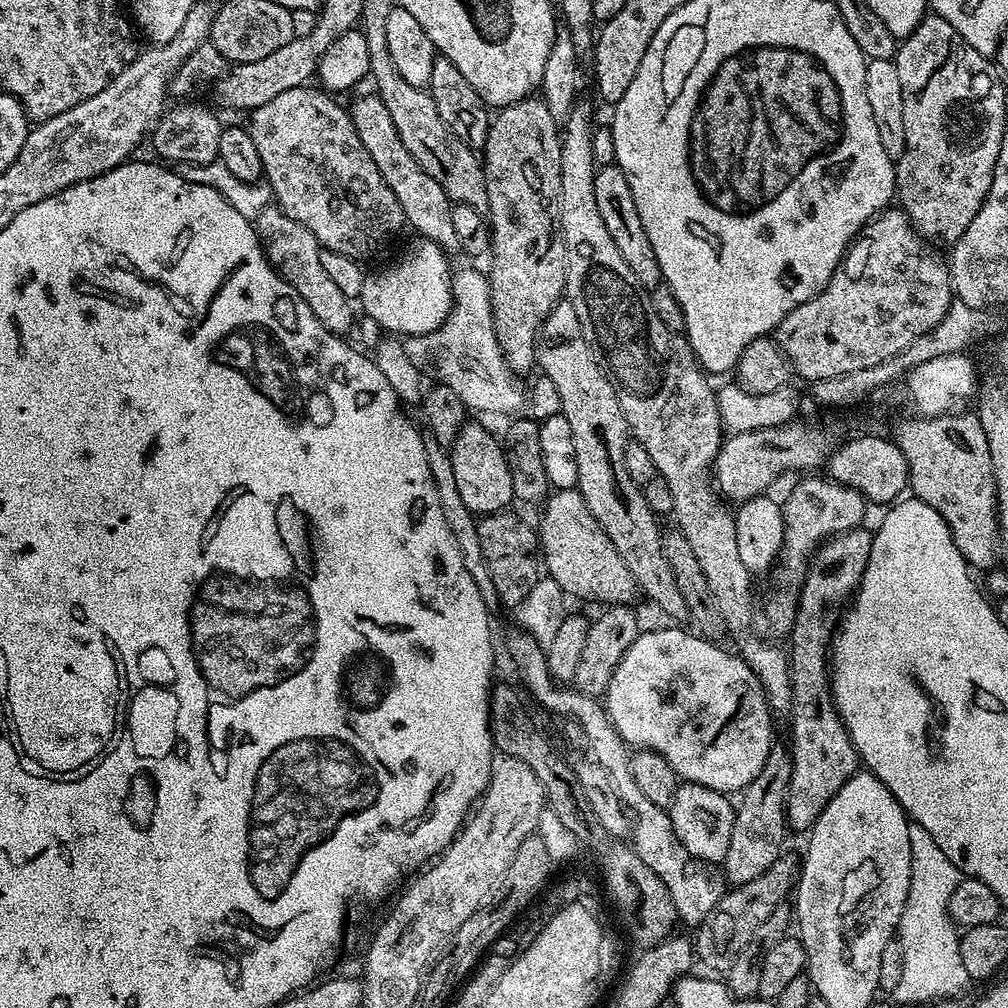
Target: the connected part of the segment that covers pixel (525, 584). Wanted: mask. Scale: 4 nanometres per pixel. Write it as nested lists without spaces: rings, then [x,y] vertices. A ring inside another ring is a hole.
[[[512,510],[493,512],[490,516],[479,517],[476,525],[478,538],[482,542],[482,554],[492,575],[494,590],[500,604],[516,610],[533,589],[536,580],[542,576],[542,560],[538,552],[538,532]]]

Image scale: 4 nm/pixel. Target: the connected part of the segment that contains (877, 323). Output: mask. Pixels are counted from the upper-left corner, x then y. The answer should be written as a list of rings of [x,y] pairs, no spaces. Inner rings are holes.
[[[889,206],[875,218],[869,220],[860,229],[859,236],[849,244],[848,251],[844,253],[844,258],[834,270],[828,285],[814,298],[802,302],[802,306],[790,310],[790,314],[786,314],[786,318],[782,318],[782,322],[776,328],[775,342],[784,352],[791,371],[795,375],[797,372],[802,379],[808,380],[807,382],[815,382],[826,378],[838,378],[838,374],[850,374],[854,370],[862,370],[866,366],[878,366],[878,362],[886,362],[886,358],[894,358],[894,354],[906,350],[906,346],[910,346],[910,342],[914,342],[914,338],[922,338],[922,334],[926,334],[931,328],[938,326],[938,322],[942,322],[942,318],[946,318],[948,307],[952,305],[954,289],[950,268],[945,257],[943,260],[938,253],[932,251],[936,251],[933,245],[925,241],[924,237],[917,232],[915,226],[910,222],[908,215],[899,207]]]

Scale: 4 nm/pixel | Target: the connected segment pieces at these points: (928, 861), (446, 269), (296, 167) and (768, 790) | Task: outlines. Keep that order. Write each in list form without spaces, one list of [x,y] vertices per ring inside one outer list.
[[[909,823],[910,830],[910,894],[906,906],[898,913],[902,946],[902,979],[894,993],[897,1005],[928,1004],[931,1000],[944,1000],[956,996],[970,984],[966,966],[962,966],[960,932],[948,912],[950,894],[959,886],[962,874],[934,842],[930,830]]]
[[[423,238],[413,239],[413,244],[409,246],[408,249],[405,250],[404,253],[400,256],[400,261],[397,262],[393,268],[388,268],[385,272],[376,272],[373,274],[365,275],[364,277],[364,285],[362,286],[362,294],[358,298],[358,304],[360,304],[364,309],[362,309],[363,315],[369,316],[370,318],[374,318],[374,322],[378,322],[380,324],[381,329],[385,333],[395,334],[400,338],[407,338],[409,336],[421,336],[422,334],[430,334],[434,330],[438,330],[438,326],[442,326],[442,322],[444,319],[448,317],[452,312],[452,277],[454,275],[454,268],[451,268],[448,265],[448,256],[449,253],[445,251],[445,249],[440,248],[434,243],[433,240],[425,240]]]
[[[312,87],[282,90],[282,94],[266,102],[266,106],[252,109],[246,127],[264,163],[263,179],[272,189],[279,208],[290,218],[302,222],[302,226],[314,234],[321,249],[363,261],[364,256],[374,255],[400,227],[405,227],[404,211],[390,186],[386,186],[378,166],[374,166],[374,158],[366,154],[366,146],[362,146],[358,130],[354,130],[349,109],[345,105],[343,108],[336,101],[339,99],[323,87]]]
[[[780,742],[773,743],[762,770],[744,785],[740,804],[738,800],[734,808],[736,817],[730,834],[730,850],[726,850],[722,861],[722,871],[729,885],[740,885],[757,878],[785,851],[786,801],[791,777],[791,751],[785,745],[783,748]]]

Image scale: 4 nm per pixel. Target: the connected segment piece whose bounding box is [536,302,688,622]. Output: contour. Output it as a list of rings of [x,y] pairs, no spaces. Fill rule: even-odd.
[[[561,302],[550,310],[550,314],[544,319],[544,324],[540,328],[540,334],[536,337],[536,363],[539,371],[550,378],[550,382],[554,382],[554,386],[558,390],[559,396],[562,398],[562,406],[560,413],[566,418],[566,422],[570,422],[570,431],[574,433],[574,458],[578,458],[578,482],[576,488],[582,494],[582,498],[586,498],[586,506],[590,510],[590,514],[594,514],[594,518],[598,522],[598,526],[602,526],[602,530],[606,530],[606,538],[610,538],[610,542],[614,542],[614,550],[618,550],[618,554],[622,558],[622,562],[626,562],[626,566],[630,570],[630,574],[636,580],[636,587],[652,604],[657,604],[666,615],[669,621],[684,622],[688,620],[688,611],[686,610],[686,602],[682,598],[682,594],[678,594],[678,582],[674,582],[674,570],[670,570],[670,562],[666,562],[666,554],[662,554],[662,528],[659,528],[658,517],[655,512],[650,510],[650,506],[644,497],[644,489],[641,485],[634,482],[634,478],[630,478],[629,471],[626,470],[626,446],[630,439],[628,431],[628,423],[622,414],[622,406],[618,402],[618,394],[616,387],[612,385],[612,379],[602,363],[601,357],[598,355],[592,343],[584,336],[582,330],[582,322],[578,322],[578,310],[574,310],[574,306],[567,302]]]

